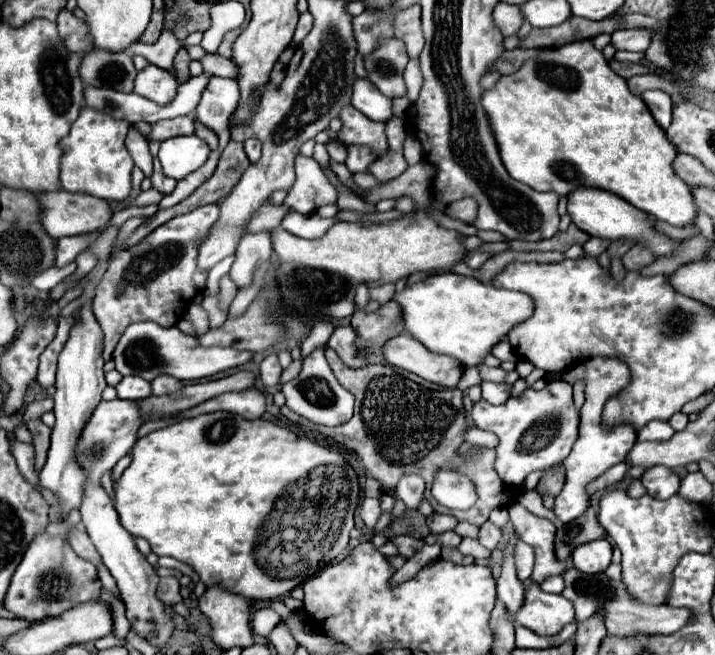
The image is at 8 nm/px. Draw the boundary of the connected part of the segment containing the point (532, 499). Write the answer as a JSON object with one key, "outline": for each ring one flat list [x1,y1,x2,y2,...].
{"outline":[[525,491,525,493,519,497,519,503,521,503,527,511,531,511,531,513,535,513,535,515,539,515,539,517,547,517,549,521,553,521,553,523,559,527,559,521,555,519,553,511,549,511,547,507,543,507,541,495,539,495,537,491]]}

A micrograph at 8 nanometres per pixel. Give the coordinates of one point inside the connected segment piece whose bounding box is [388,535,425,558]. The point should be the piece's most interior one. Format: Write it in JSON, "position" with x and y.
{"position":[407,546]}

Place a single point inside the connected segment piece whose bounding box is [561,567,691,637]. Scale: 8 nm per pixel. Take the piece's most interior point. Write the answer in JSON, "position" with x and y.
{"position":[623,614]}

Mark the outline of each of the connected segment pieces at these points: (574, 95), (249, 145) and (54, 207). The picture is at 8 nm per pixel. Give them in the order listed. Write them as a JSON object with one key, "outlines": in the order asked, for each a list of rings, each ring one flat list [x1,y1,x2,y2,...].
{"outlines":[[[575,41,553,51,543,51,539,59,525,61,517,73,501,77,493,89,483,93,481,101,493,127,503,165,515,181,535,191,555,191,559,197,567,197,579,187,597,187,623,197,637,209,673,227,695,223,699,207,693,203,691,189,673,173,675,145,657,125,643,99,633,95,627,81,611,71,607,59,591,41]],[[247,139,245,141,245,153,247,153,249,161,255,163,261,157,261,143,259,143,259,139]],[[65,189,53,191,53,193,41,193,39,201,43,205,43,227,45,231,59,239,59,237,67,237,67,235,87,235,87,233,97,233,101,229,105,229,111,221,111,207,107,201,91,197,91,195,83,195,83,193,69,193]]]}

